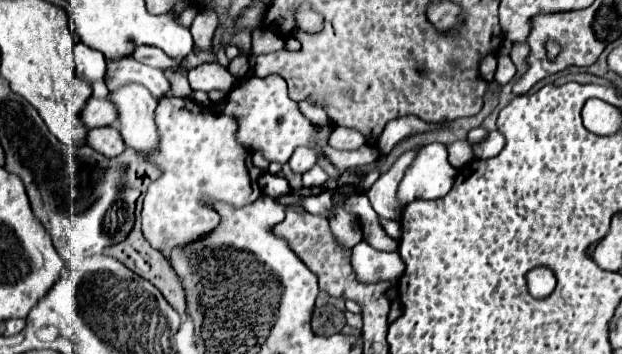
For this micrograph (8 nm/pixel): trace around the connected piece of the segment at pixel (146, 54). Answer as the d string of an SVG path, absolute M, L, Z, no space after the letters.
M139 46L135 52L133 52L133 58L141 64L147 64L147 66L153 66L153 68L179 68L183 58L171 58L167 56L163 50L157 50L157 48L151 48L151 46Z

